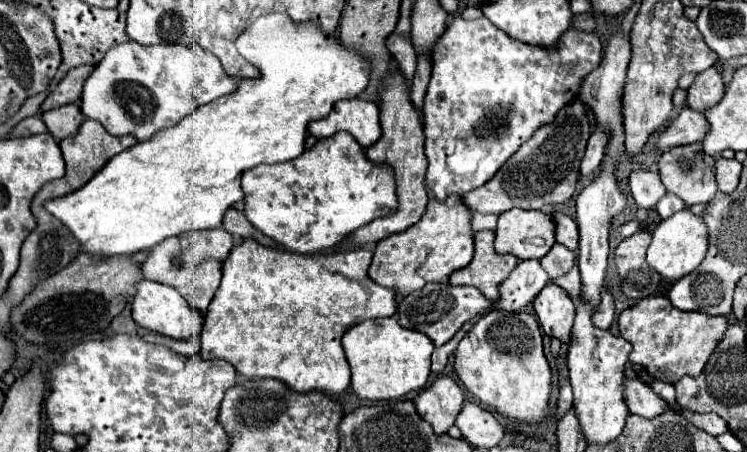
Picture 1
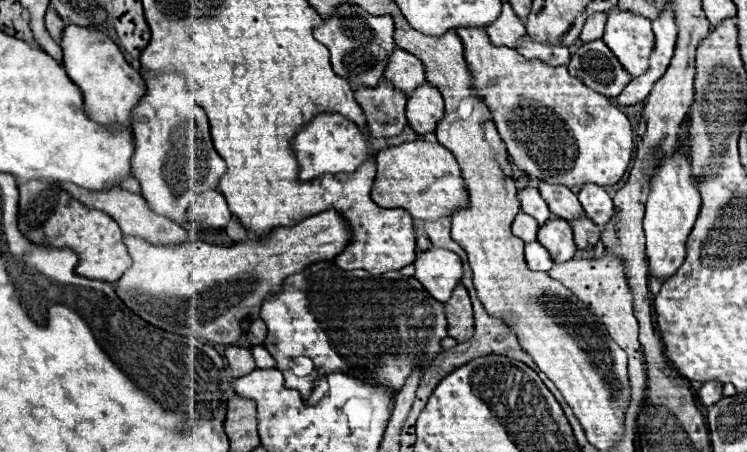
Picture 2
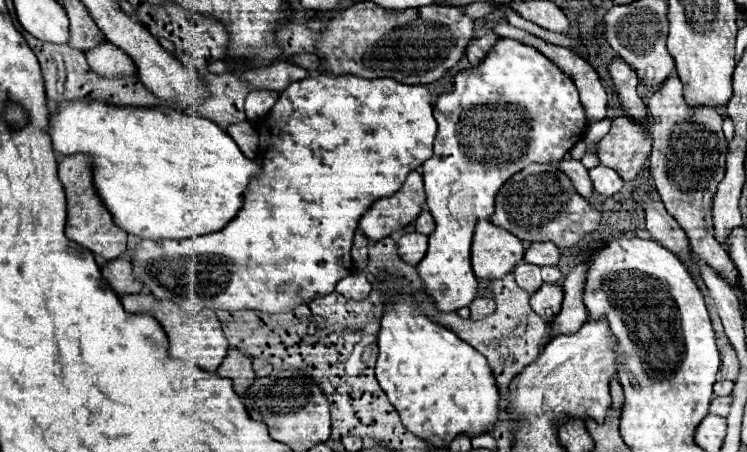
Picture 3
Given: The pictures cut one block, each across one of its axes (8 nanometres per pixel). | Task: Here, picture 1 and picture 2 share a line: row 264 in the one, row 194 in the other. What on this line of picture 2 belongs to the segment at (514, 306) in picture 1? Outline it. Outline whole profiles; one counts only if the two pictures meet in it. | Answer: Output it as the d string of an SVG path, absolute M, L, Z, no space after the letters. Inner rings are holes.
M526 184L522 188L518 188L518 196L516 196L522 204L522 212L534 216L540 224L544 224L548 218L550 218L550 212L548 212L548 204L546 200L542 198L540 190L536 184Z

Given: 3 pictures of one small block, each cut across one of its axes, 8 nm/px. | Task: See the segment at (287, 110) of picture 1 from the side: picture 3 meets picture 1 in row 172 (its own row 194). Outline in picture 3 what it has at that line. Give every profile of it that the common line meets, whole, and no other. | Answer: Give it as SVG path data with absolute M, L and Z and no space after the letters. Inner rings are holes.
M74 100L74 102L62 102L56 104L50 114L48 114L48 128L46 128L50 140L52 140L52 148L56 154L60 156L74 156L74 154L88 154L90 158L94 158L92 162L92 178L94 178L94 188L98 198L102 200L102 204L108 208L108 212L112 214L114 224L118 224L124 232L134 234L138 238L144 240L184 240L184 238L192 238L198 234L212 234L222 230L222 226L226 226L226 222L230 222L238 210L242 208L242 194L248 186L250 176L254 176L254 172L260 172L258 164L248 160L236 146L236 142L222 130L218 128L214 122L204 120L204 118L196 118L196 116L186 116L180 114L172 108L166 106L152 106L152 108L144 108L144 106L114 106L114 104L106 104L106 102L98 102L98 100Z

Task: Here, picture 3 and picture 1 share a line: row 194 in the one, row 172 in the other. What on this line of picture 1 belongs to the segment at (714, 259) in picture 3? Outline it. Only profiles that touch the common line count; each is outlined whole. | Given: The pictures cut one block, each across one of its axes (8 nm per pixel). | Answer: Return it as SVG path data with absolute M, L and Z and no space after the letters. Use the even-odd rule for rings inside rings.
M688 144L670 148L660 158L660 178L668 192L680 196L688 206L692 204L708 204L710 198L716 194L716 180L714 180L714 158L702 154L702 144Z

